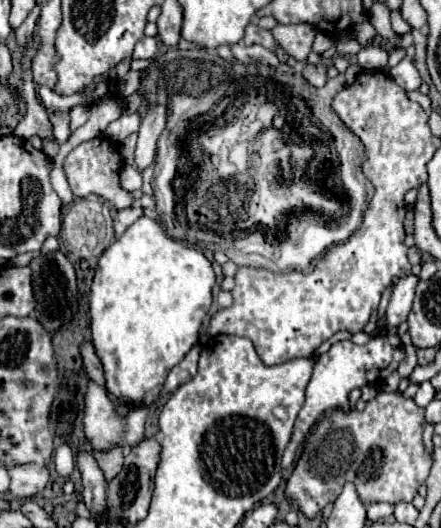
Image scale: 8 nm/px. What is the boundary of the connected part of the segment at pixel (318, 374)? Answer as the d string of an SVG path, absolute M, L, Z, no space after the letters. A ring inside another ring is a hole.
M372 337L366 345L354 345L352 341L338 341L330 347L330 351L322 353L312 369L312 379L306 387L306 403L298 413L298 419L294 423L294 431L290 437L290 443L282 457L282 467L290 467L294 461L296 447L304 441L310 427L322 417L328 409L344 409L348 411L348 393L362 385L378 385L382 383L404 359L404 345L398 337Z

